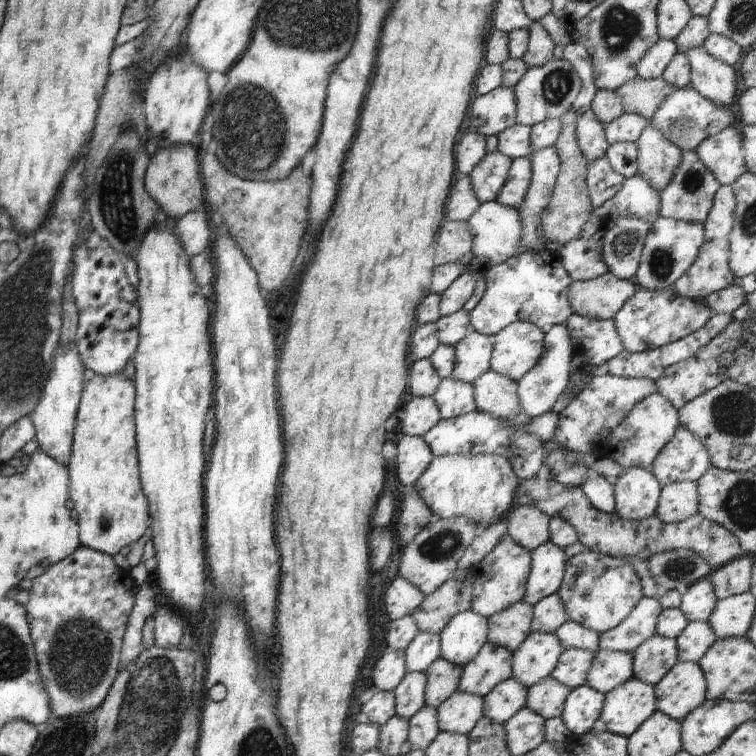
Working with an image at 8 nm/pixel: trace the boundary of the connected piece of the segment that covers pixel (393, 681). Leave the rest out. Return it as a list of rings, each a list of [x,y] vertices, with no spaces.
[[[387,650],[374,666],[373,685],[380,691],[393,691],[402,682],[406,673],[404,651]]]

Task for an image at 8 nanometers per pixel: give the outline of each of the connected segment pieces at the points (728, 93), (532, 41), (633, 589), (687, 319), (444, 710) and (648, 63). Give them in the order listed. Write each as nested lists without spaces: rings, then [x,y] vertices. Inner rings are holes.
[[[703,46],[684,54],[691,66],[691,87],[720,108],[736,108],[737,69],[712,58]]]
[[[532,21],[528,31],[529,43],[521,59],[528,68],[544,66],[552,60],[556,45],[550,38],[550,34],[544,30],[544,26],[540,24],[540,21]]]
[[[580,542],[566,546],[564,550],[566,570],[557,593],[569,620],[603,633],[612,630],[628,618],[638,601],[644,597],[642,583],[632,564],[623,557],[611,557],[594,552]]]
[[[672,289],[653,291],[638,290],[616,313],[615,322],[618,336],[626,351],[632,353],[648,352],[686,338],[700,330],[717,312],[703,300],[688,299]]]
[[[456,691],[438,706],[436,712],[440,731],[466,736],[484,717],[484,698]]]
[[[661,38],[638,62],[637,76],[643,79],[655,79],[662,76],[676,53],[678,53],[676,42]]]

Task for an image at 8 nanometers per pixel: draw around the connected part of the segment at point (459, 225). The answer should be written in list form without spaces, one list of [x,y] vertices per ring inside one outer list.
[[[468,221],[442,222],[436,244],[436,266],[469,261],[473,251],[473,238]]]

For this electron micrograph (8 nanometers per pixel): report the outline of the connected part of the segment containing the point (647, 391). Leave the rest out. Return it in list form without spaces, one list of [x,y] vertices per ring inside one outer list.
[[[610,373],[594,377],[559,414],[555,440],[560,447],[574,452],[593,453],[594,448],[607,442],[610,432],[626,420],[638,402],[656,392],[655,381],[648,378],[619,377]]]

